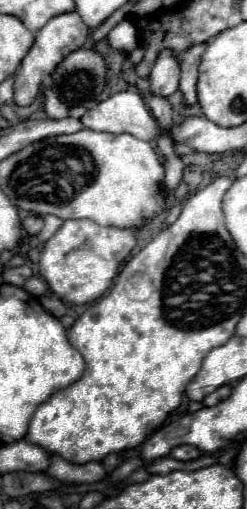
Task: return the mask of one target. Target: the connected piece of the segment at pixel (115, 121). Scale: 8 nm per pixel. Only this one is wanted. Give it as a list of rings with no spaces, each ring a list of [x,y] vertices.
[[[117,92],[107,100],[91,106],[81,116],[83,128],[95,132],[113,134],[133,134],[141,140],[151,140],[161,134],[155,118],[147,112],[141,96],[137,92]]]

